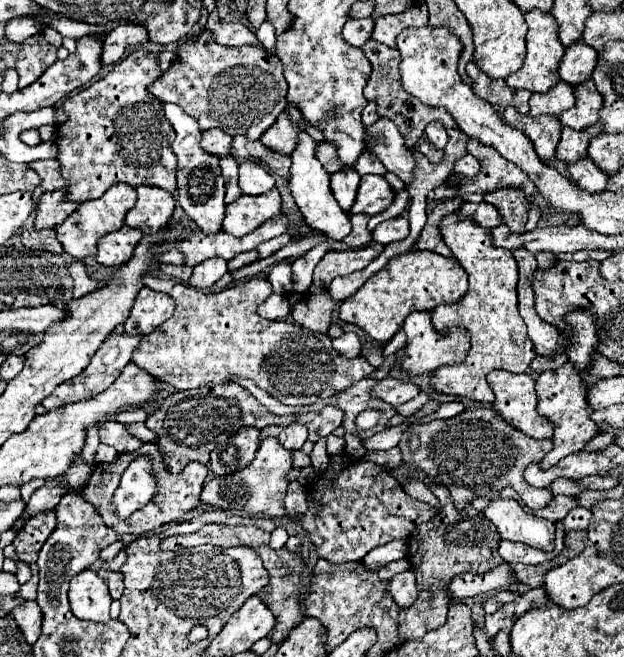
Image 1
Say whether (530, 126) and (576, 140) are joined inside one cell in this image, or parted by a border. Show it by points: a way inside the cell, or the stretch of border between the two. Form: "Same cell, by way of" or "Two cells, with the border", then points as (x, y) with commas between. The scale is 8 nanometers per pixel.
Two cells, with the border (554, 157), (557, 145), (560, 141), (562, 126)

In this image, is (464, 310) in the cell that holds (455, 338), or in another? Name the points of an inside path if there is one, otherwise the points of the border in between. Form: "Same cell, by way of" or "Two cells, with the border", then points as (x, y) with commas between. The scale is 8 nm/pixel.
Two cells, with the border (467, 354), (470, 349), (470, 337), (468, 336), (467, 331), (459, 329), (458, 327), (448, 328), (448, 331), (445, 332), (437, 331)

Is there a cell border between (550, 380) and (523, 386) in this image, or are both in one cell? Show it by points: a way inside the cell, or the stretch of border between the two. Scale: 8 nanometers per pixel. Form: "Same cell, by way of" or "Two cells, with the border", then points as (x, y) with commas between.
Two cells, with the border (536, 381), (536, 392), (538, 395), (537, 413), (546, 417), (552, 423), (554, 433), (551, 439)

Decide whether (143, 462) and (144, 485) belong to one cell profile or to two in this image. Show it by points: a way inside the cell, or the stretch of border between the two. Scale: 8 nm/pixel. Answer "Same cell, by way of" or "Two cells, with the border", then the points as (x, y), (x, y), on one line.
Same cell, by way of (140, 472)

